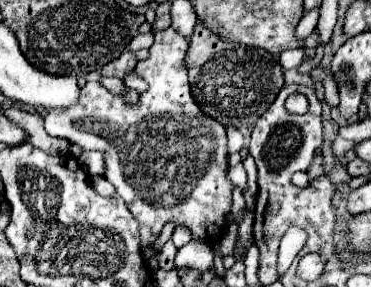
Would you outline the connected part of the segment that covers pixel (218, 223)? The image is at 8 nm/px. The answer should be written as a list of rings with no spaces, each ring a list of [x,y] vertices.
[[[173,27],[155,33],[151,57],[137,63],[137,73],[143,75],[143,79],[149,83],[149,89],[139,97],[139,105],[127,103],[123,93],[111,93],[101,83],[87,83],[81,89],[79,101],[75,105],[67,109],[53,109],[44,117],[44,128],[51,137],[61,137],[83,149],[95,149],[103,153],[105,179],[117,189],[117,193],[125,199],[131,215],[139,221],[141,247],[149,247],[159,237],[163,225],[169,221],[173,221],[177,227],[187,227],[195,241],[203,241],[213,247],[213,243],[223,237],[227,215],[231,211],[231,195],[235,185],[227,179],[229,153],[225,127],[219,121],[207,117],[191,95],[185,67],[187,49],[189,41],[181,39]]]

